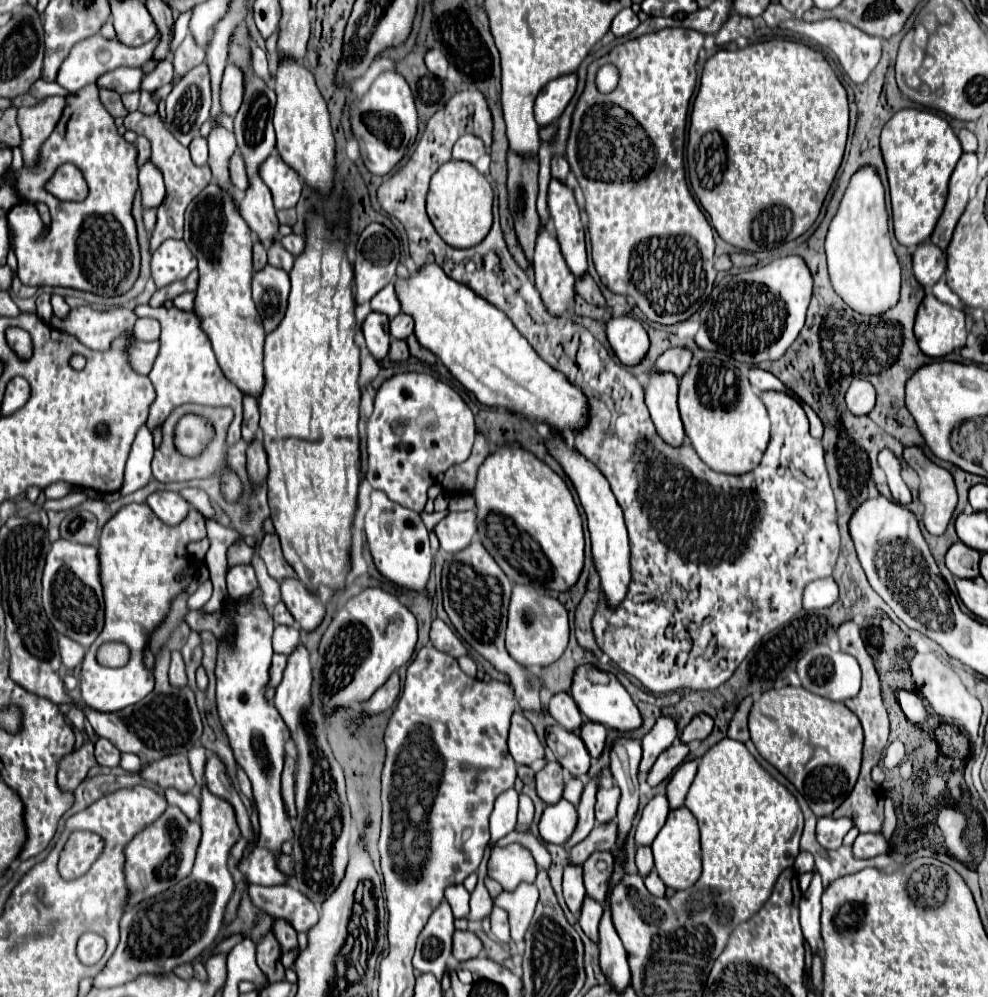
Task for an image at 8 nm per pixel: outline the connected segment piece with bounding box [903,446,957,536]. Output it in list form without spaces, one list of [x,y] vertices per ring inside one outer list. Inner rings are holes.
[[[905,448],[905,462],[919,474],[919,500],[925,506],[923,524],[929,534],[943,534],[957,504],[957,490],[953,476],[941,466],[933,464],[921,448]]]

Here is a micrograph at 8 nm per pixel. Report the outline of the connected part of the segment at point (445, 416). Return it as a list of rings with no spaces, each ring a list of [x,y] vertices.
[[[403,372],[395,374],[379,388],[375,396],[375,408],[369,418],[369,436],[367,436],[367,480],[373,490],[381,490],[389,500],[411,508],[415,512],[423,512],[427,502],[427,490],[435,484],[437,474],[443,474],[449,466],[461,464],[469,458],[473,438],[475,438],[475,422],[469,406],[461,400],[461,396],[449,388],[447,384],[435,380],[431,374]]]

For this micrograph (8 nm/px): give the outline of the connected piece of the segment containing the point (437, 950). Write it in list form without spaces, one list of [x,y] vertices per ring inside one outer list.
[[[443,900],[437,910],[431,914],[423,932],[417,940],[417,950],[413,956],[413,966],[419,972],[429,972],[437,980],[443,978],[447,960],[451,956],[451,938],[453,938],[453,912],[447,900]]]

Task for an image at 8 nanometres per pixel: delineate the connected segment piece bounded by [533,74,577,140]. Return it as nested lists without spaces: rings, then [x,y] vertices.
[[[565,74],[559,76],[557,80],[547,82],[543,90],[537,94],[533,110],[535,110],[535,122],[541,126],[539,132],[541,140],[553,140],[555,126],[547,124],[553,124],[561,116],[561,112],[575,94],[575,88],[577,88],[577,74]]]

